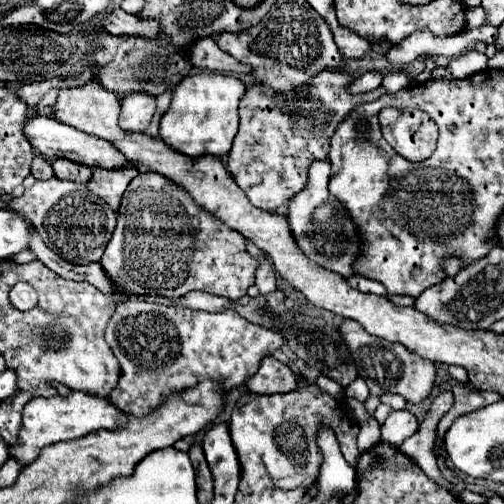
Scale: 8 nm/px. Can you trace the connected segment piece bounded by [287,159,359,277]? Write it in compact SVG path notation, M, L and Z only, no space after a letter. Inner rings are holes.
M327 159L315 161L309 167L309 179L307 179L307 187L303 191L299 191L299 195L295 195L295 199L291 199L289 203L289 225L291 231L301 247L301 251L313 259L315 263L319 263L321 267L335 271L343 277L353 275L353 261L355 261L355 253L359 249L359 239L355 237L355 225L351 221L351 217L347 215L347 211L337 203L337 199L327 191L327 183L329 183L329 175L331 175L331 165Z

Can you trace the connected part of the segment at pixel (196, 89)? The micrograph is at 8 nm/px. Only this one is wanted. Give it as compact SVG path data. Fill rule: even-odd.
M195 73L183 77L173 91L173 99L167 113L161 117L159 135L163 137L165 143L175 147L175 151L185 153L189 157L227 155L239 125L237 105L245 91L247 91L245 83L233 75Z

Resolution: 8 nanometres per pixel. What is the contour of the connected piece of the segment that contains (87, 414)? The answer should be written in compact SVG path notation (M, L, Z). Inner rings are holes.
M69 391L65 397L33 397L23 407L23 427L19 431L19 445L11 445L11 457L19 459L19 463L29 465L35 461L43 447L53 445L57 441L69 441L79 439L95 429L119 429L125 427L129 421L129 415L125 411L119 411L107 397L81 393L81 391Z

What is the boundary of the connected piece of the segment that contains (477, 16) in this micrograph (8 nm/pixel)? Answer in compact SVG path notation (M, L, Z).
M475 7L475 9L469 9L467 13L467 29L475 29L479 25L485 23L485 15L483 15L483 9L481 7Z

